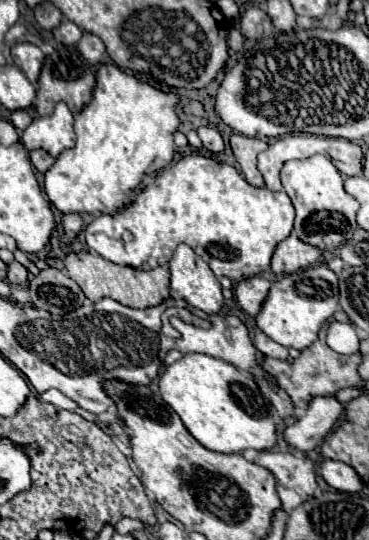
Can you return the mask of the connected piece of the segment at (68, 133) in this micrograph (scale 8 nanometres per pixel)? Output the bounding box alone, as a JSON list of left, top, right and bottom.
[22,102,76,158]

